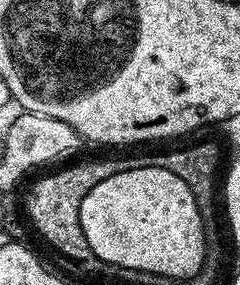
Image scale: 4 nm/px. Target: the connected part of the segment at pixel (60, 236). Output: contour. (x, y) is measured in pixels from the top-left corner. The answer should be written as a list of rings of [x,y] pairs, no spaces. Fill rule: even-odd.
[[[142,153],[139,157],[86,161],[44,175],[31,185],[26,195],[28,217],[39,235],[54,250],[68,259],[84,263],[91,258],[89,244],[86,243],[87,230],[84,224],[84,206],[90,189],[102,183],[102,180],[112,178],[120,171],[150,166],[154,166],[154,161],[150,161],[150,153]]]

